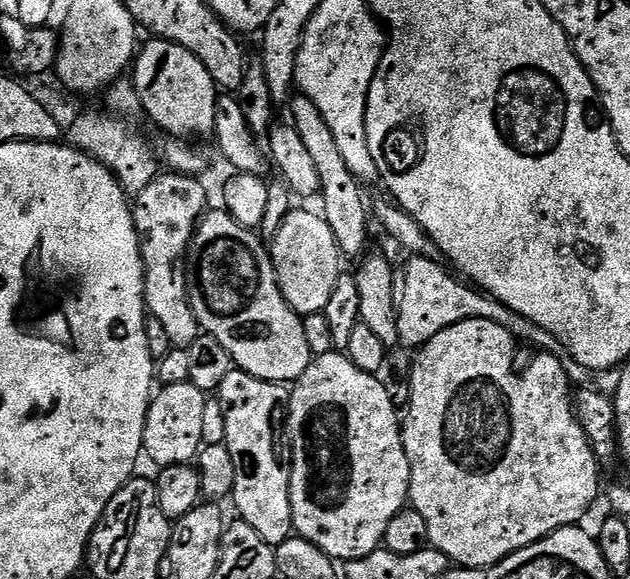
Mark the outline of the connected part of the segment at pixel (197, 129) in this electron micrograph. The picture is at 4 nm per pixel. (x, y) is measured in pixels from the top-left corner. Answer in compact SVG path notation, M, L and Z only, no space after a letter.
M159 38L149 41L145 48L143 45L137 51L130 68L132 86L140 99L143 115L148 115L172 138L211 137L216 131L214 114L218 89L206 66L180 44Z

